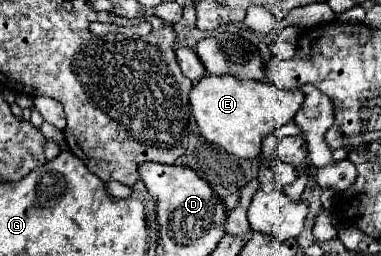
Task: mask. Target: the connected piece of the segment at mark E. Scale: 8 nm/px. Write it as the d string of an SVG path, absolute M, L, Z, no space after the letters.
M206 75L190 91L190 107L200 133L210 143L220 145L240 159L256 159L260 155L262 139L292 121L302 103L304 93L300 89L282 91L272 83L242 81L230 75Z

